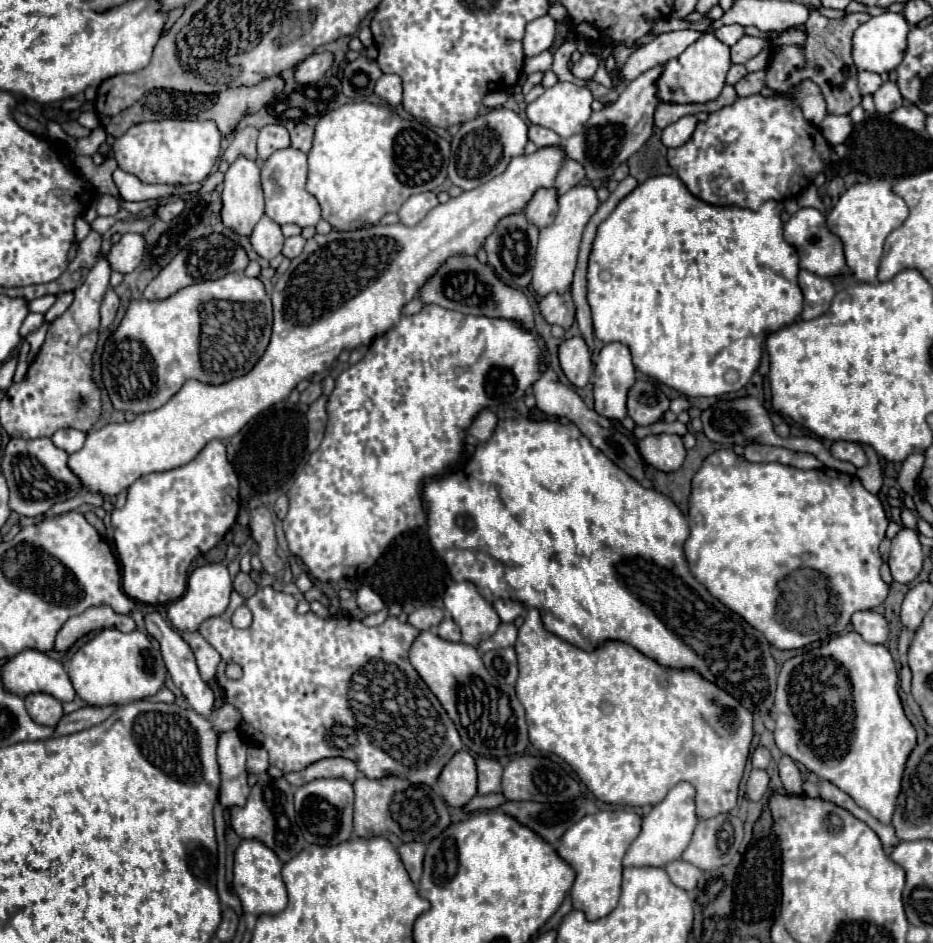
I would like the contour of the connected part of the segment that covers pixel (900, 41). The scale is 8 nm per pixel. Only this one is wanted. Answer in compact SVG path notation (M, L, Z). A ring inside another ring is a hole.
M895 12L873 16L869 22L861 24L853 34L853 62L857 70L867 70L875 74L895 70L901 64L907 50L907 32L909 32L909 24L905 16Z

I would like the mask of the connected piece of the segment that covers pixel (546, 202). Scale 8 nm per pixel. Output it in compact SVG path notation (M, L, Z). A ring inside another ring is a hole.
M555 188L551 190L537 190L537 194L531 198L531 202L525 208L527 220L537 226L539 230L551 226L557 214L557 194Z

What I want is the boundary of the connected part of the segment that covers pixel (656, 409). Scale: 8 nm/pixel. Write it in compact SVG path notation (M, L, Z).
M639 380L629 390L627 412L637 426L655 424L667 410L669 410L669 398L655 384Z

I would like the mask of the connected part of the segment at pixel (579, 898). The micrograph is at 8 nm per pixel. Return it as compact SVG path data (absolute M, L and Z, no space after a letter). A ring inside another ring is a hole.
M611 810L581 818L559 840L557 854L577 874L575 884L571 888L573 908L581 910L587 920L599 920L617 906L621 890L621 870L623 870L621 860L639 832L641 832L641 818L637 814L625 810Z

